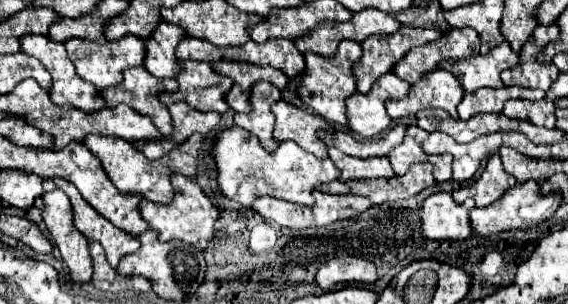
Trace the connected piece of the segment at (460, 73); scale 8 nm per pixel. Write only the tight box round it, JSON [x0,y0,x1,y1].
[440,41,520,93]

